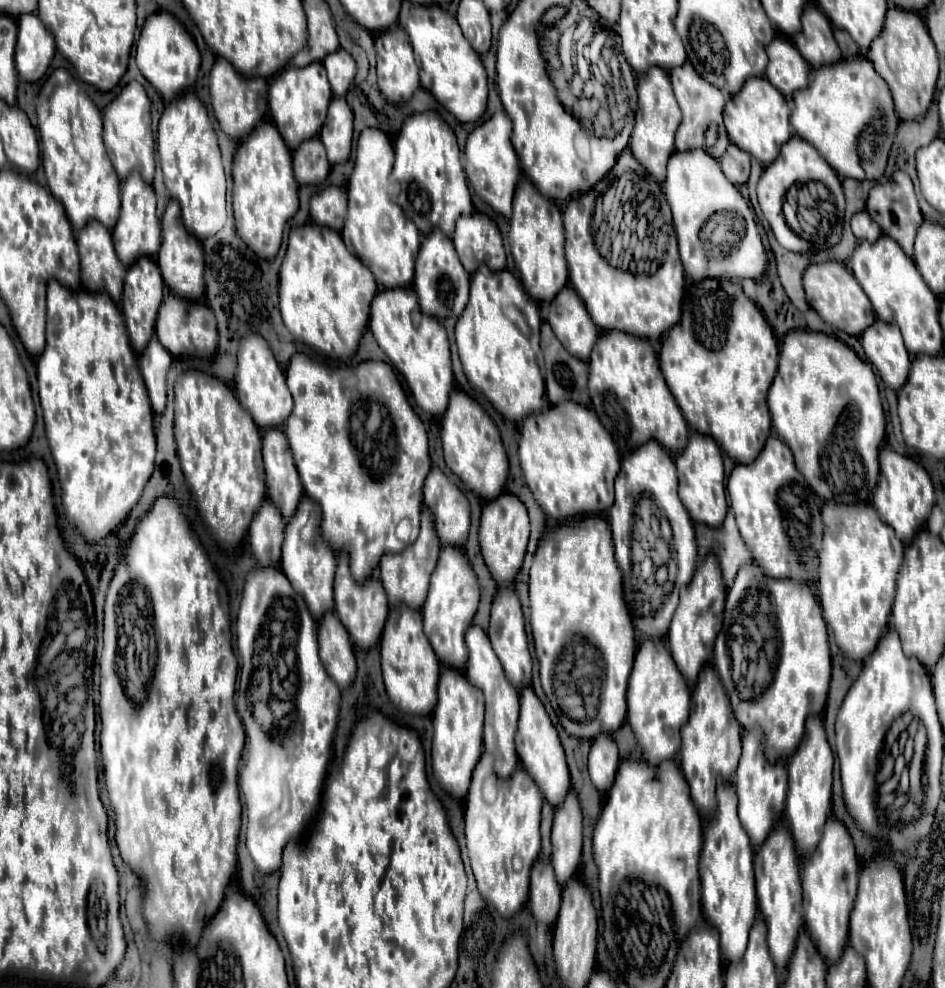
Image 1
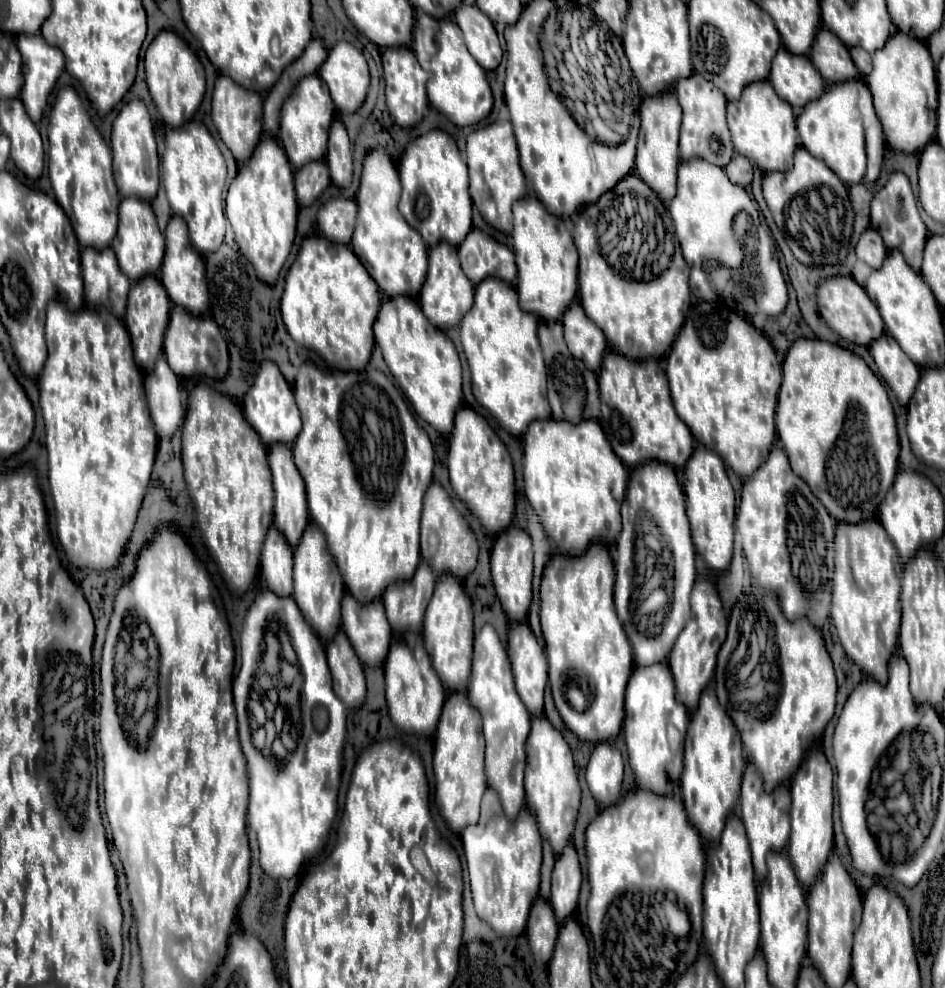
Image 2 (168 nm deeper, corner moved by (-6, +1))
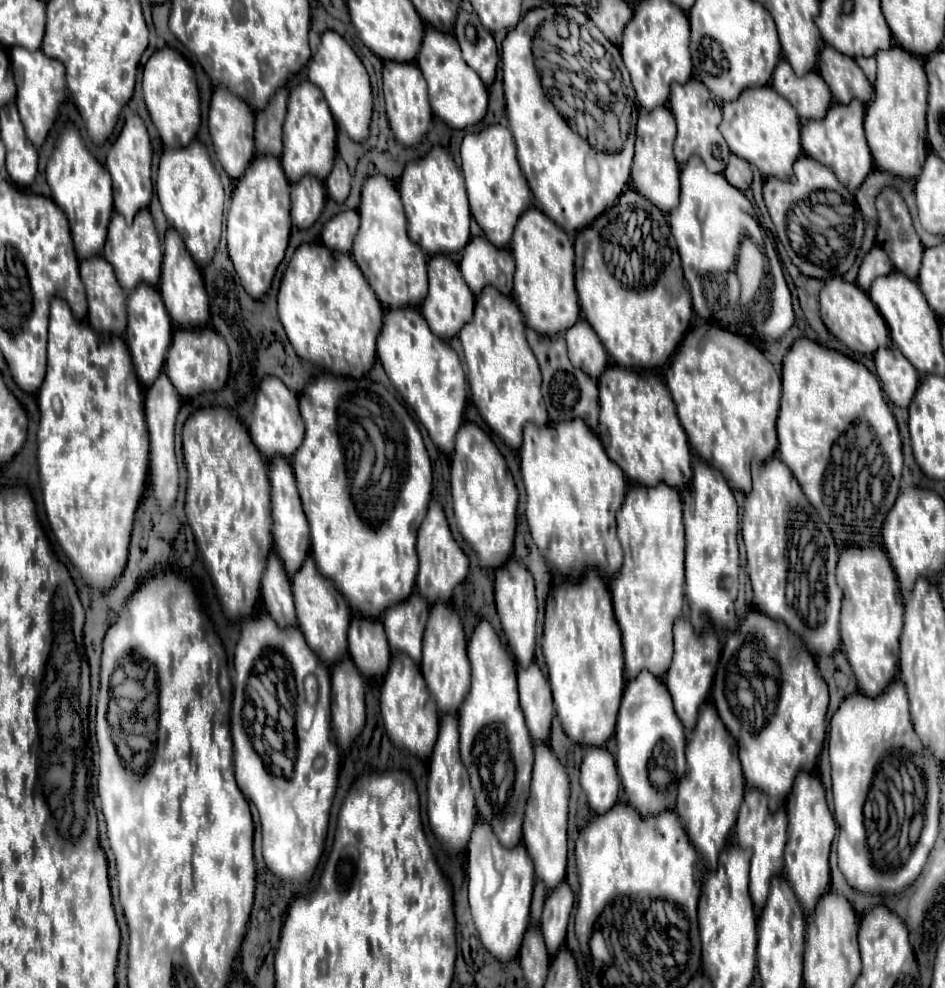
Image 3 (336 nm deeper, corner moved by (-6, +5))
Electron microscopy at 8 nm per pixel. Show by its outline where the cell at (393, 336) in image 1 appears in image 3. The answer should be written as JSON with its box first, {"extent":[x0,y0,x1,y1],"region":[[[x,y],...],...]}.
{"extent":[376,307,466,455],"region":[[[414,307],[386,311],[376,351],[394,389],[414,409],[432,443],[442,453],[450,455],[454,449],[454,437],[464,421],[466,407],[466,375],[456,351],[428,329],[422,313]]]}

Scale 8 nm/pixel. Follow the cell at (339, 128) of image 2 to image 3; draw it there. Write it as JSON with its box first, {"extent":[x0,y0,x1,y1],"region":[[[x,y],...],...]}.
{"extent":[324,155,350,203],"region":[[[336,155],[336,161],[334,161],[334,169],[332,173],[328,175],[328,179],[324,181],[326,185],[326,191],[328,191],[328,197],[334,199],[336,203],[344,203],[348,193],[350,193],[350,173],[348,173],[348,167],[346,163],[342,161],[340,155]]]}

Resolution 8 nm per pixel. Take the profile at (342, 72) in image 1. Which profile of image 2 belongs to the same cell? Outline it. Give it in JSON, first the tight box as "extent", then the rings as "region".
{"extent":[318,43,370,113],"region":[[[336,43],[318,75],[326,81],[332,101],[340,113],[354,113],[366,99],[370,73],[364,55],[350,43]]]}

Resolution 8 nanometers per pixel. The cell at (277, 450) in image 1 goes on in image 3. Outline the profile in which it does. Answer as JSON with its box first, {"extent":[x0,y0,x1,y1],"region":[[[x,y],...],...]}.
{"extent":[270,457,310,577],"region":[[[274,457],[270,463],[270,487],[272,487],[272,535],[274,535],[274,549],[280,557],[288,577],[292,577],[304,563],[304,559],[310,555],[310,533],[308,533],[308,521],[304,517],[300,497],[296,491],[296,479],[292,473],[292,467],[286,459]]]}

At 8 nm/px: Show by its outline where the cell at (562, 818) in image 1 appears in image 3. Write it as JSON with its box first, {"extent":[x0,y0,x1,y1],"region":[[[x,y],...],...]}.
{"extent":[540,881,574,957],"region":[[[562,881],[560,887],[556,887],[546,899],[540,931],[550,957],[554,957],[564,947],[572,905],[574,905],[574,893],[566,881]]]}

